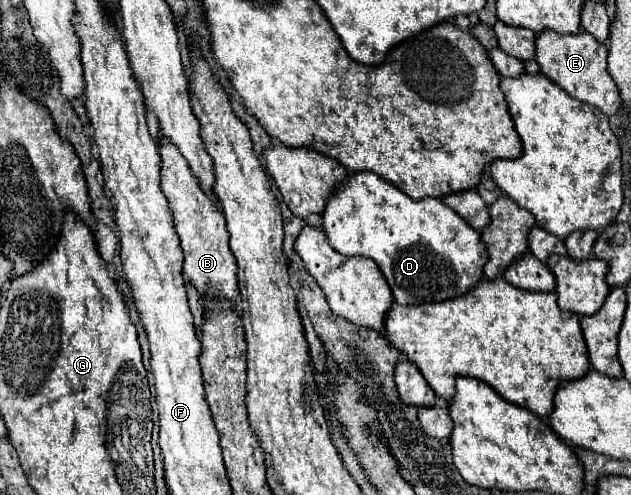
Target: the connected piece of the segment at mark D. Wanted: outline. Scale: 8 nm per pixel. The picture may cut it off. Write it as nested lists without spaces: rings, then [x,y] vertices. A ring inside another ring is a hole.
[[[371,171],[353,173],[329,199],[323,213],[329,243],[341,255],[373,259],[399,305],[423,305],[455,299],[483,277],[487,247],[481,235],[441,199],[411,199]]]

